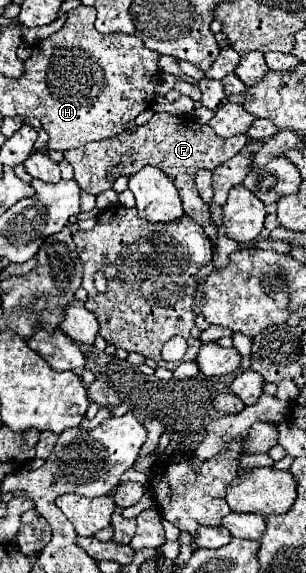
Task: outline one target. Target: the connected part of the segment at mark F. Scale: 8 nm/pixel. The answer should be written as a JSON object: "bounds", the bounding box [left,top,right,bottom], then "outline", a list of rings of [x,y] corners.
{"bounds":[65,113,247,241],"outline":[[[155,113],[149,123],[137,127],[133,133],[123,131],[121,135],[97,143],[89,143],[77,149],[65,151],[65,159],[75,169],[75,181],[79,187],[87,193],[99,195],[113,187],[115,179],[121,175],[135,175],[145,165],[159,167],[163,173],[167,173],[175,187],[179,189],[179,197],[183,201],[185,215],[189,215],[193,221],[203,225],[211,241],[217,241],[217,233],[213,231],[213,225],[209,223],[211,211],[207,205],[201,205],[199,193],[195,189],[195,173],[199,169],[213,171],[215,167],[223,165],[227,159],[231,159],[237,151],[241,151],[247,145],[247,135],[235,135],[235,137],[219,137],[209,125],[201,125],[195,121],[193,115],[171,115],[171,113]]]}

